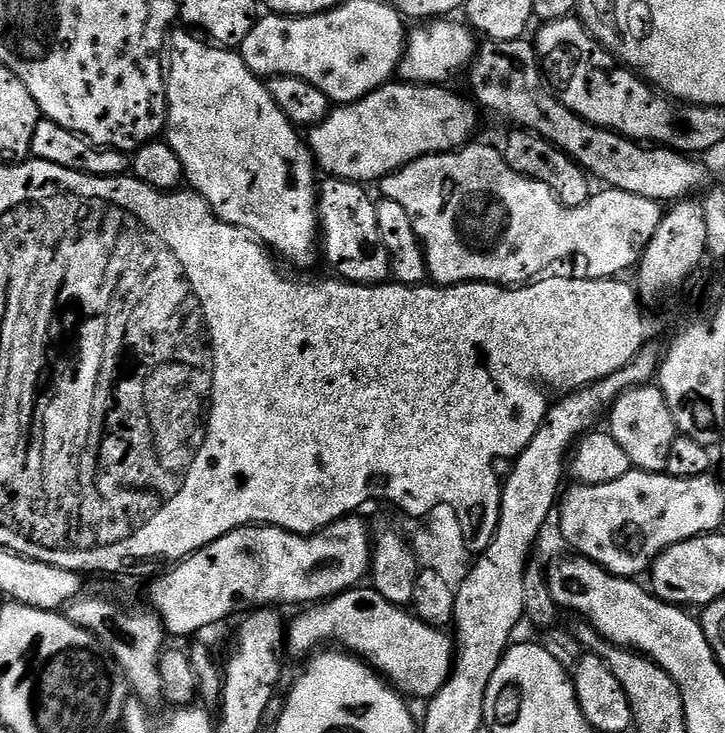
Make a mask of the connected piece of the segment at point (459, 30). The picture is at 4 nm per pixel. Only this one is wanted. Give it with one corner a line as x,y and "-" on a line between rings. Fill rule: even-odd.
452,18
429,20
423,26
407,33
404,56
400,60
398,76
401,81
410,84
430,84
444,86
451,76
467,69
476,59
478,40
473,29
467,23
455,24

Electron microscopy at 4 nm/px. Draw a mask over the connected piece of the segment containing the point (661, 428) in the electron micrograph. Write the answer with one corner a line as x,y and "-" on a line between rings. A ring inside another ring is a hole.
658,386
632,388
617,398
611,405
610,416
611,412
610,435
626,450
626,458
630,458
633,469
666,473
666,458
670,458
670,446
674,446
678,433
662,390

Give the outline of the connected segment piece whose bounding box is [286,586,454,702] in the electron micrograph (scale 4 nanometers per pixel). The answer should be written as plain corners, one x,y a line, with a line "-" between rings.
371,586
351,588
301,612
304,613
290,620
286,628
287,651
296,656
307,657
327,645
327,640
333,640
333,645
359,656
379,672
401,696
417,696
421,702
438,694
452,675
453,637
445,629
422,622
407,607
386,602

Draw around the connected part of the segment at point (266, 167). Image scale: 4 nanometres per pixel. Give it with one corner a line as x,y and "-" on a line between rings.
173,31
169,35
166,45
166,60
168,63
166,68
166,83
168,85
166,143
174,150
174,154
178,154
178,158
184,167
185,181
190,185
191,191
197,192
212,207
212,213
216,215
217,220
233,224
239,228
245,228
265,248
275,253
281,261
289,260
296,268
310,267
315,262
316,256
318,260
318,179
316,180
318,165
312,155
312,149
308,147
305,137
301,135
296,125
286,118
286,114
282,114
282,110
278,110
274,98
268,92
267,83
249,70
239,51
221,48
207,39
193,34
191,31
188,32

